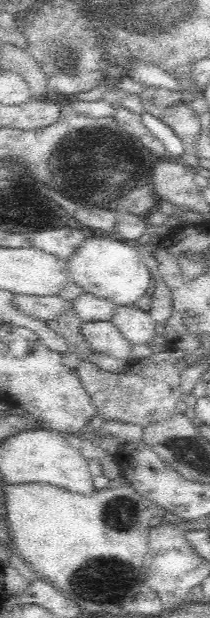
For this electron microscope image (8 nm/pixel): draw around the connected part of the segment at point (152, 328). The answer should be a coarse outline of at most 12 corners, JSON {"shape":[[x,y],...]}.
{"shape":[[137,305],[115,306],[111,322],[132,345],[160,327]]}

